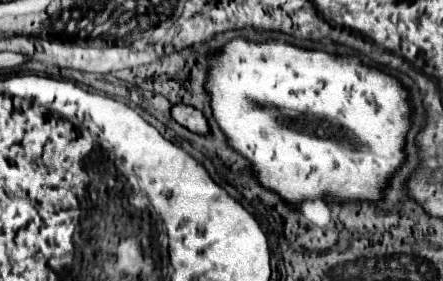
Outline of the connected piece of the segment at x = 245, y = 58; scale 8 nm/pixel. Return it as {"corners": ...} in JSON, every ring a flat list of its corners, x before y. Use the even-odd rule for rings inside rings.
{"corners":[[237,38,231,40,223,52,209,58,209,80,205,88,211,96,213,116,225,132,229,146,247,160,255,158,253,174,257,180,289,204,325,198,325,192,329,192,329,200,339,202,381,200,389,174,397,170,405,158,403,146,409,130,407,90,399,80,375,68,369,70,367,66,361,66,353,56,303,50,289,46,283,40,255,44],[351,148,353,158,345,158,345,152]]}

